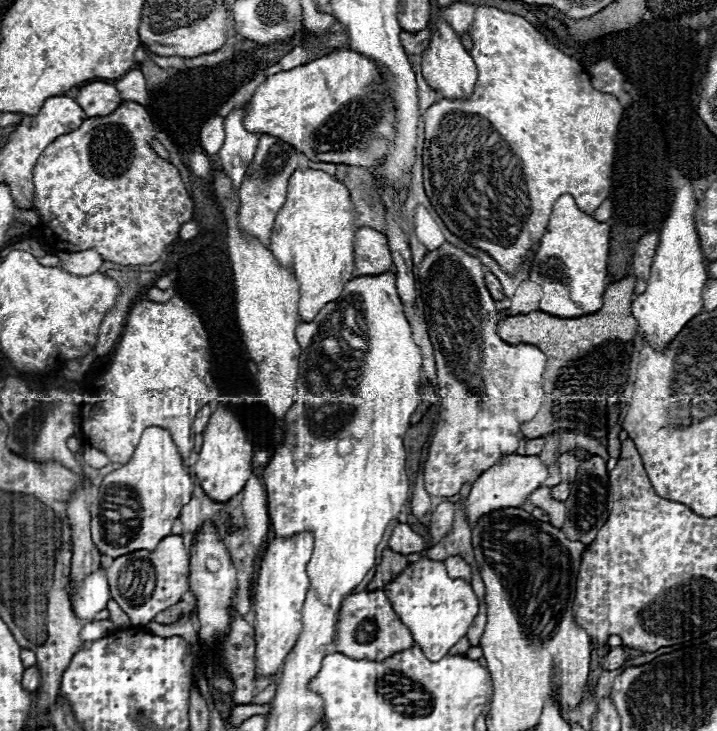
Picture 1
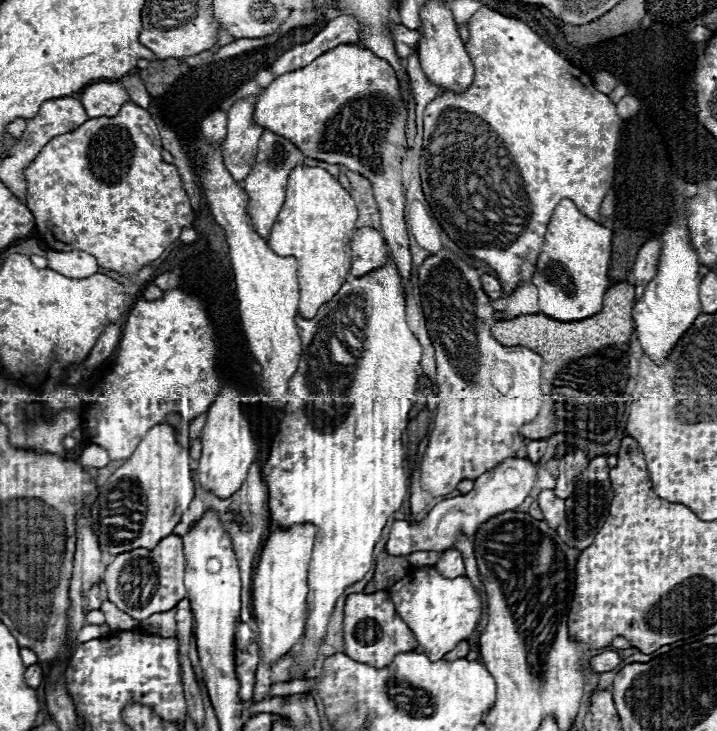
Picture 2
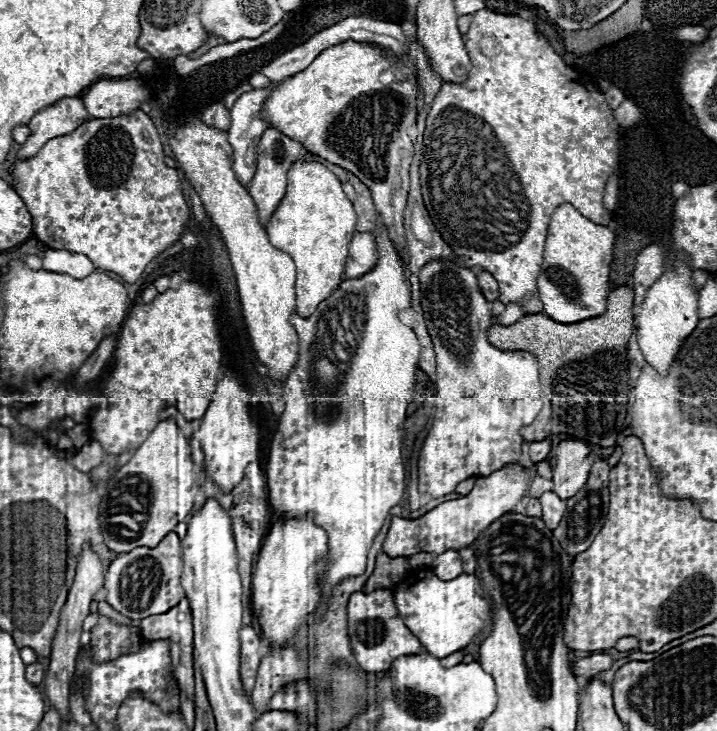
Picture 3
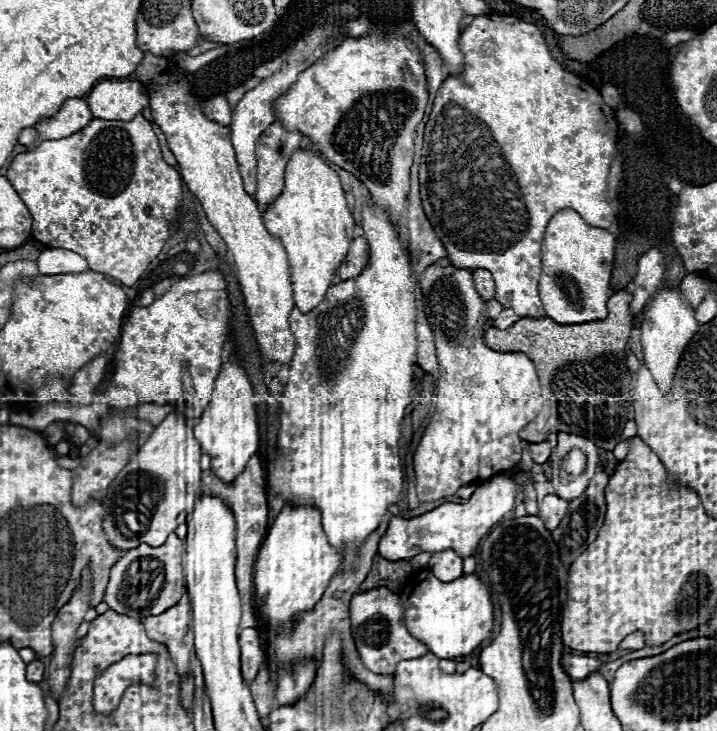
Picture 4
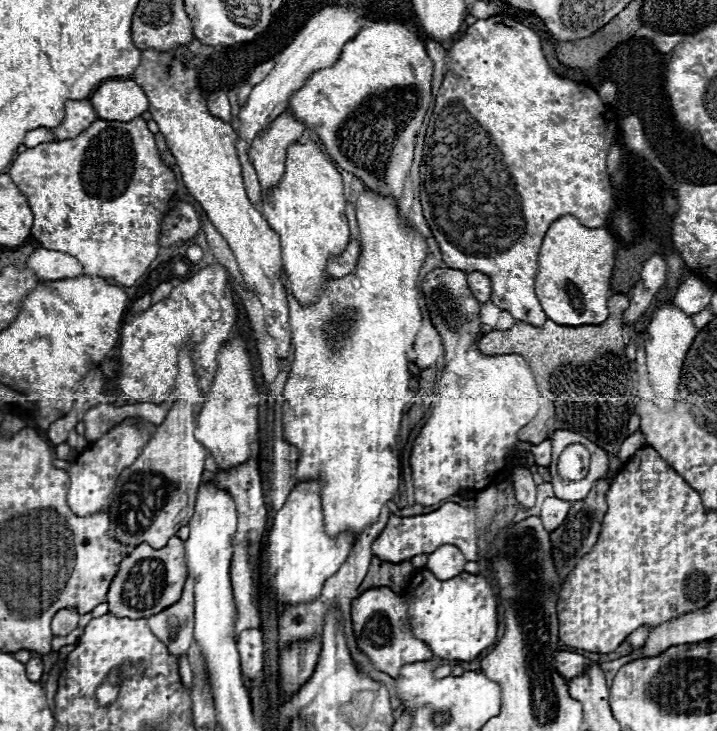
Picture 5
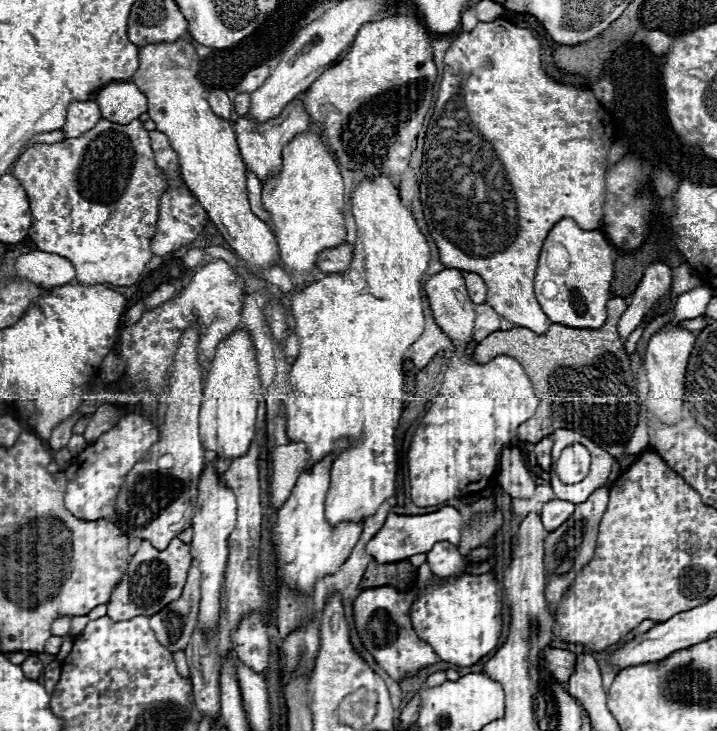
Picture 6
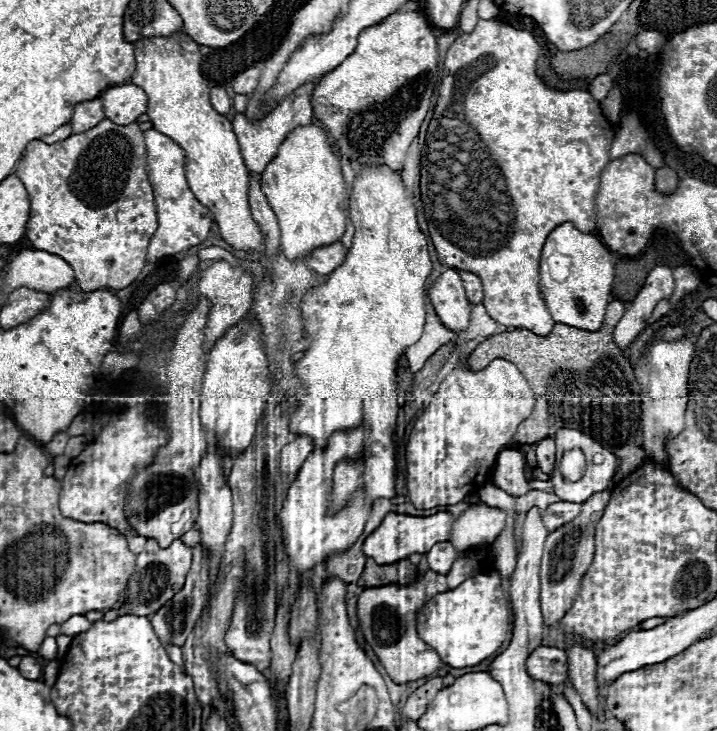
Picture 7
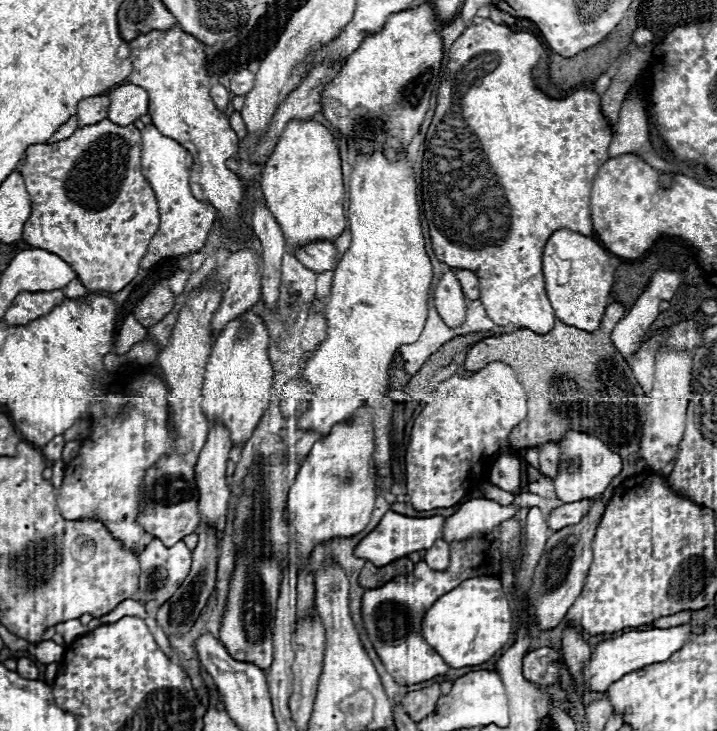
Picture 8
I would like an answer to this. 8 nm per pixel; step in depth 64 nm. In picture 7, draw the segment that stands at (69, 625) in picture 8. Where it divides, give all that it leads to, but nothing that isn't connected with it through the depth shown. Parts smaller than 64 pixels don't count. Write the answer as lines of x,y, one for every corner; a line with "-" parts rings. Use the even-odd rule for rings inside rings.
72,616
70,620
64,622
62,632
64,632
66,636
76,636
76,634
88,630
88,626
90,626
90,622
86,620
86,616

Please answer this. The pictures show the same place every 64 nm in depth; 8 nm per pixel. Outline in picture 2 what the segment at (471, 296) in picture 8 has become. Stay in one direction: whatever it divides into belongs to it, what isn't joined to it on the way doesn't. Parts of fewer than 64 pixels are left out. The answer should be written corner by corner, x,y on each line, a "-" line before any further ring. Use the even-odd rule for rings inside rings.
482,274
482,286
486,290
486,294
492,298
492,300
498,300
502,298
502,286
500,286
500,280
492,274

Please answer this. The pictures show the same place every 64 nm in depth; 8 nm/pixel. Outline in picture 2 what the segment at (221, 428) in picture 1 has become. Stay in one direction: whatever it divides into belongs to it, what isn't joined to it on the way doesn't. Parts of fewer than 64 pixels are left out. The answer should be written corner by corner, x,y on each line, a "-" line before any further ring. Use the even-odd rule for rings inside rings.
224,388
222,394
214,400
214,404
208,408
208,420
200,434
200,440
202,440
202,456
196,472
202,488
214,492
218,498
230,498
244,484
248,468
256,460
258,452
250,426
242,416
240,404
234,396
234,390

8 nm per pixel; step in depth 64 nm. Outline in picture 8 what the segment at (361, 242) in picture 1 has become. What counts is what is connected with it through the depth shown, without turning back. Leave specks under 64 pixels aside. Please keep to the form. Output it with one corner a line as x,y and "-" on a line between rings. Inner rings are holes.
312,242
296,250
296,258
314,272
328,272
336,266
336,246
332,242

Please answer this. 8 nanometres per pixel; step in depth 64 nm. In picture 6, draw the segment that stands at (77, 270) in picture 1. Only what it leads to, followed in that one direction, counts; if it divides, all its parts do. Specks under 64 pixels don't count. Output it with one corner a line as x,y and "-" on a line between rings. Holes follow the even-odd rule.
42,250
22,254
16,260
14,274
18,278
28,278
30,282
36,282
36,286
46,290
52,286
60,286
64,282
72,282
76,278
74,264
68,258

